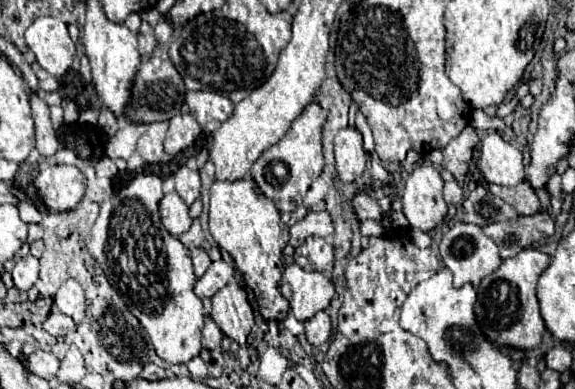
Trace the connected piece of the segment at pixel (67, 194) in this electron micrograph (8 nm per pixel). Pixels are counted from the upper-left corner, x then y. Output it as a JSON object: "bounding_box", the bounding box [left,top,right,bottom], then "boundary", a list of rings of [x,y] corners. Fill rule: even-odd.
{"bounding_box":[34,165,86,211],"boundary":[[[52,165],[38,173],[34,187],[48,209],[70,211],[84,197],[86,181],[74,165]]]}

